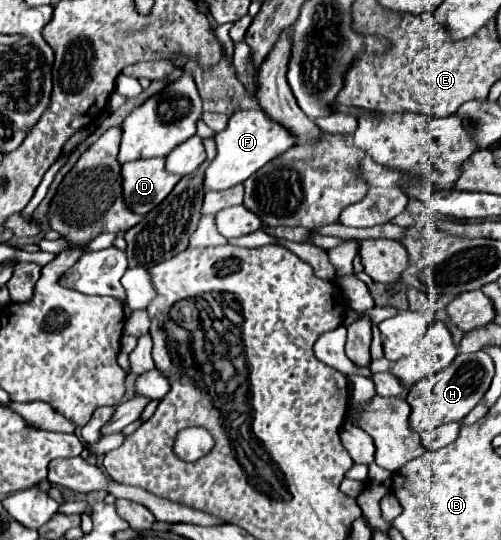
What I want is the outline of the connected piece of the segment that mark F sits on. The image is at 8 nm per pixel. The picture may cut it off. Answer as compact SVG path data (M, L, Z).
M248 110L246 112L236 112L230 116L228 126L214 136L216 140L216 156L210 162L210 166L204 172L204 190L228 190L236 184L242 184L248 180L256 170L260 170L264 164L292 148L294 136L270 120L264 112L258 110Z

